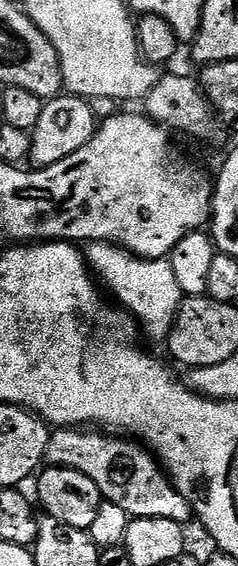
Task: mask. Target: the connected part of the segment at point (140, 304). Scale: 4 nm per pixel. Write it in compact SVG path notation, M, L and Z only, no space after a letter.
M92 243L86 251L86 258L91 268L109 289L120 298L119 306L132 312L140 324L143 334L152 339L167 340L180 305L186 296L171 262L167 258L144 259L135 255L127 247L118 247L114 243Z

